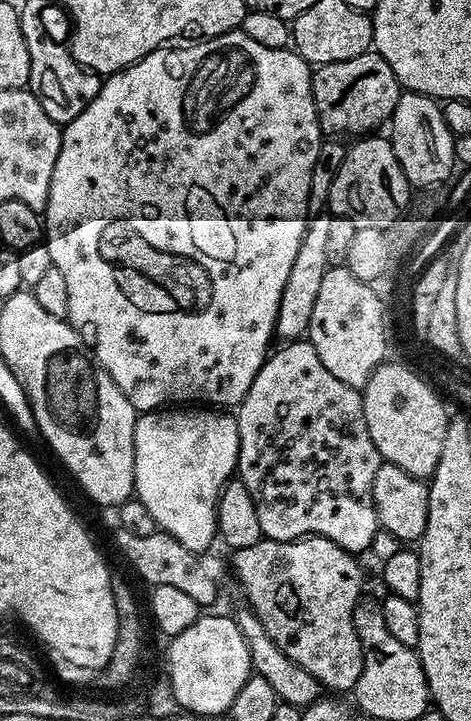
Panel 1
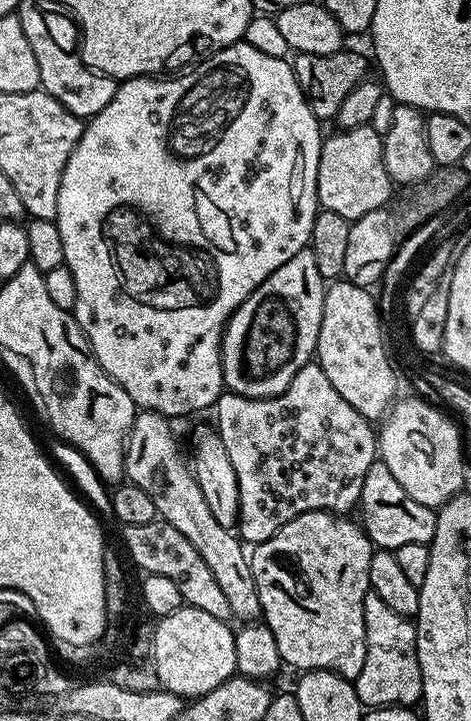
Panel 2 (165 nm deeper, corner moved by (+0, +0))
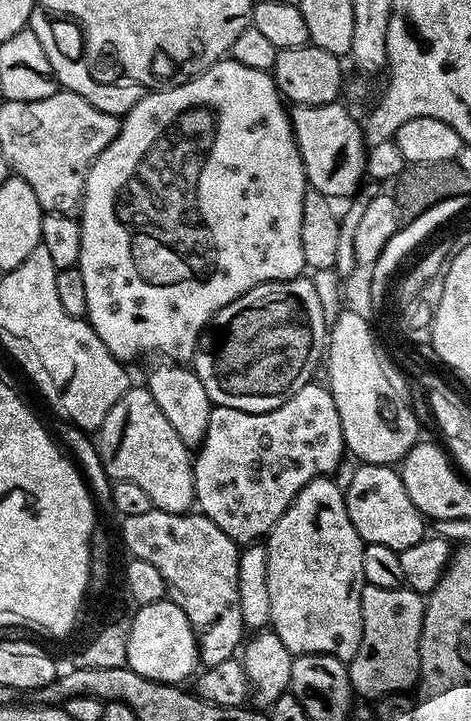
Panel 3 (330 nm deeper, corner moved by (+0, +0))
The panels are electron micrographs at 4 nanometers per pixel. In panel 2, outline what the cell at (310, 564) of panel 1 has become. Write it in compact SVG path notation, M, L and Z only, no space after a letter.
M307 512L282 526L266 542L255 545L251 549L250 559L252 561L252 573L254 582L258 586L258 602L260 603L260 616L263 623L270 626L274 634L274 642L278 642L278 654L285 665L293 664L304 672L317 672L326 670L327 672L337 672L340 676L345 676L350 681L356 681L358 674L362 674L362 662L366 662L366 622L362 618L362 606L364 599L369 592L368 579L370 578L370 558L374 551L374 545L365 534L363 527L355 519L345 518L335 512Z

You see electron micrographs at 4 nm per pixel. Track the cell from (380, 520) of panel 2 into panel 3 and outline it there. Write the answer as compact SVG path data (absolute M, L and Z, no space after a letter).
M387 464L359 465L360 469L349 478L344 488L346 514L350 514L350 522L354 530L358 530L360 539L365 544L390 546L390 550L401 552L414 546L426 535L426 517L410 502L410 494L406 494L406 486L402 482L399 471Z

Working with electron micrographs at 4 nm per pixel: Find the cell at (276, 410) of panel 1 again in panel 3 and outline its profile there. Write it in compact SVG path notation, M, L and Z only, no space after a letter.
M313 382L302 386L302 390L298 390L282 406L269 412L213 407L204 441L198 445L192 462L195 507L237 546L255 544L267 537L302 486L310 483L315 476L332 474L343 456L346 456L346 449L338 406L334 406L332 393L323 383Z

